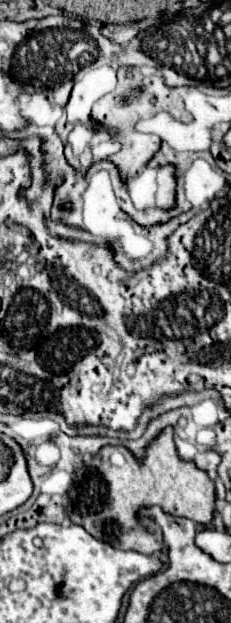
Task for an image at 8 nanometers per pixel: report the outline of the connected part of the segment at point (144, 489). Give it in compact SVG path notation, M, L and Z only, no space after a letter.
M165 428L161 436L147 448L143 462L137 462L123 446L105 446L91 460L91 466L79 470L67 500L67 516L97 540L107 542L119 550L155 554L161 552L163 538L157 532L149 532L155 522L139 516L139 510L159 506L163 512L173 516L189 518L197 524L209 524L215 512L215 486L207 472L199 470L193 462L183 462L177 456L173 430Z

